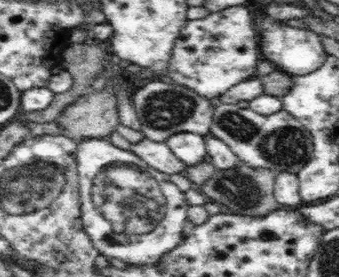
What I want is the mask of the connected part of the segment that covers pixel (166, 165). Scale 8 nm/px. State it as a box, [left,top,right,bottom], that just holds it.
[129,138,186,175]

